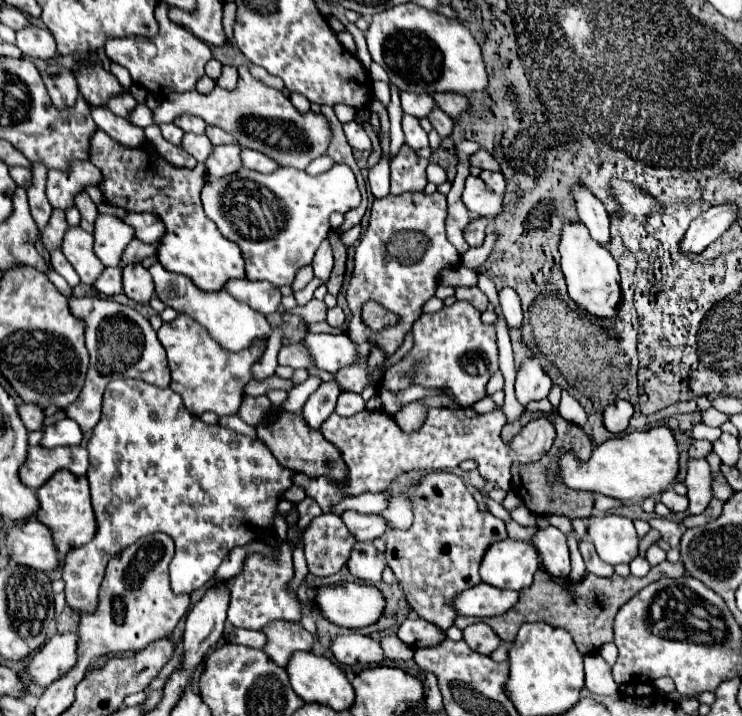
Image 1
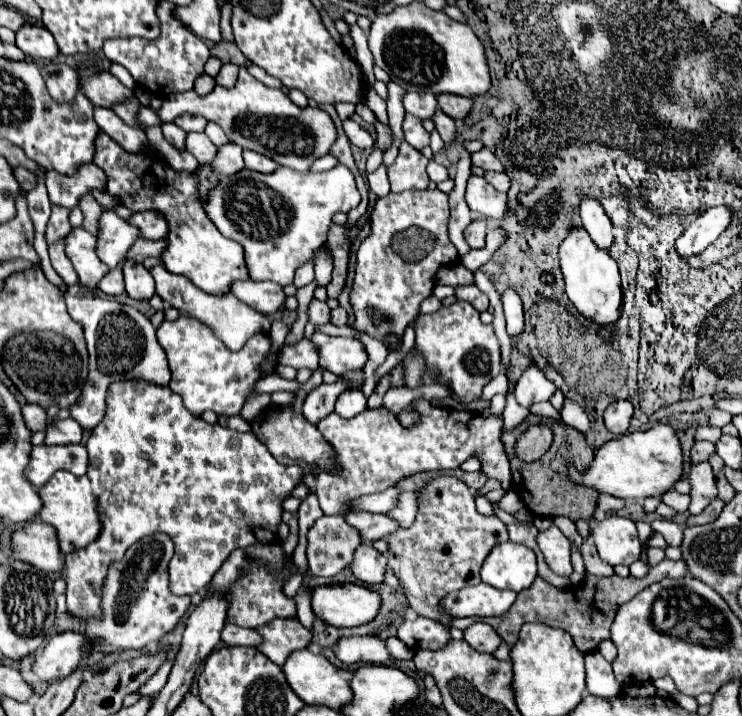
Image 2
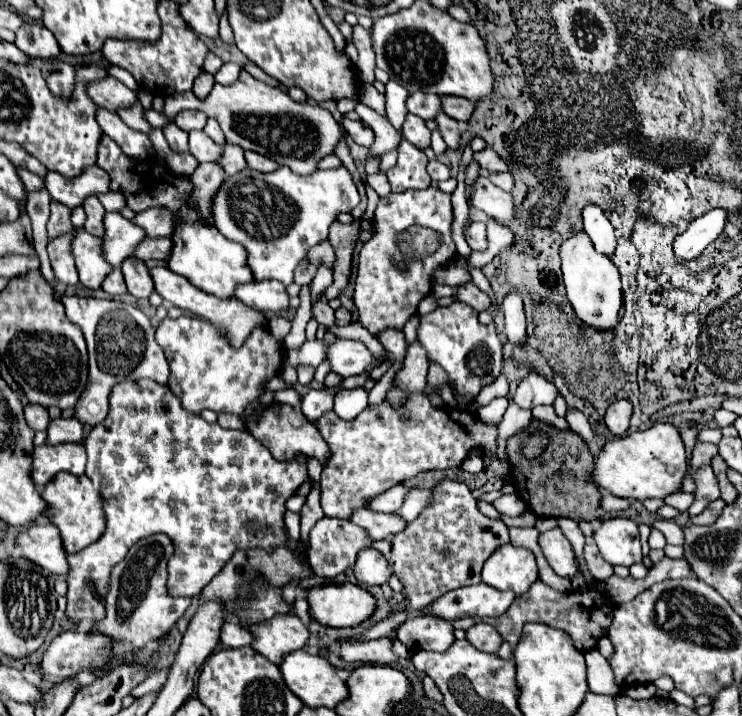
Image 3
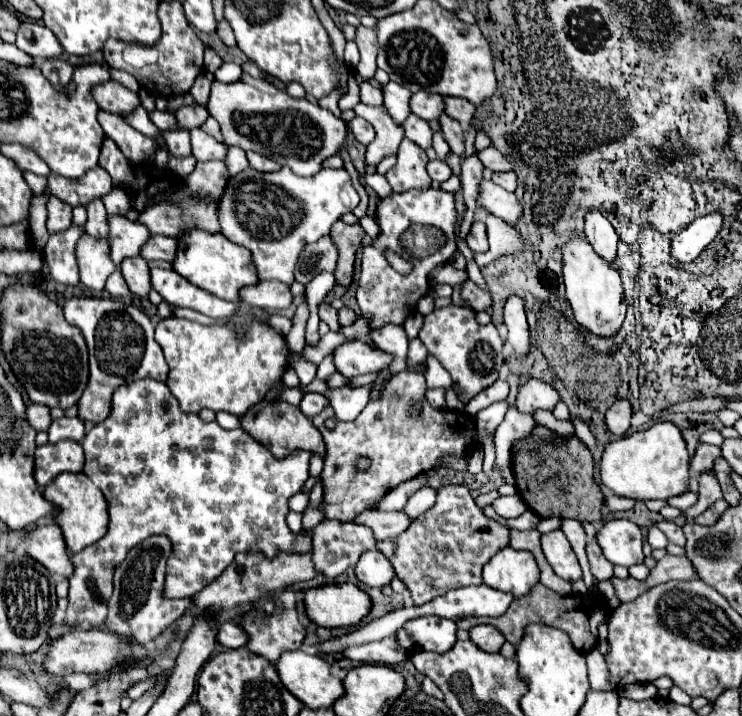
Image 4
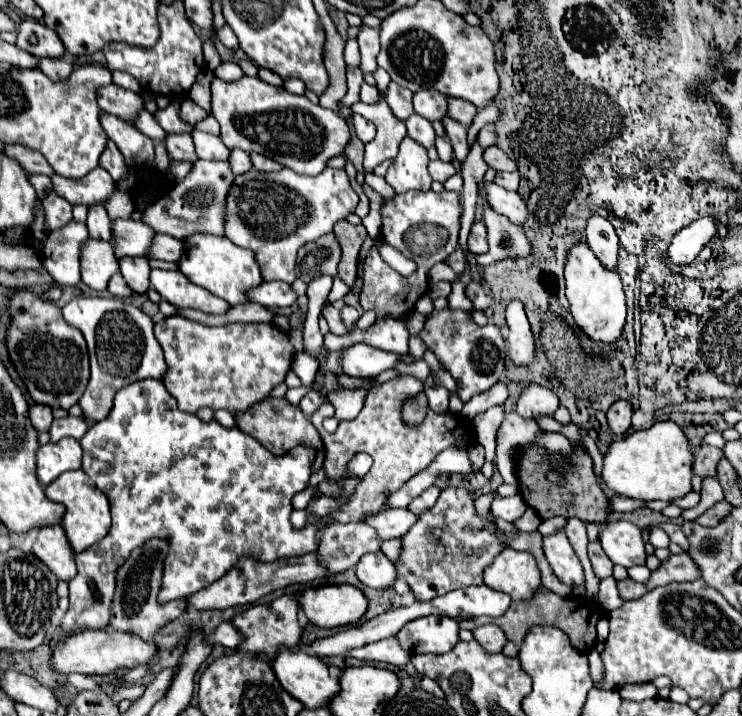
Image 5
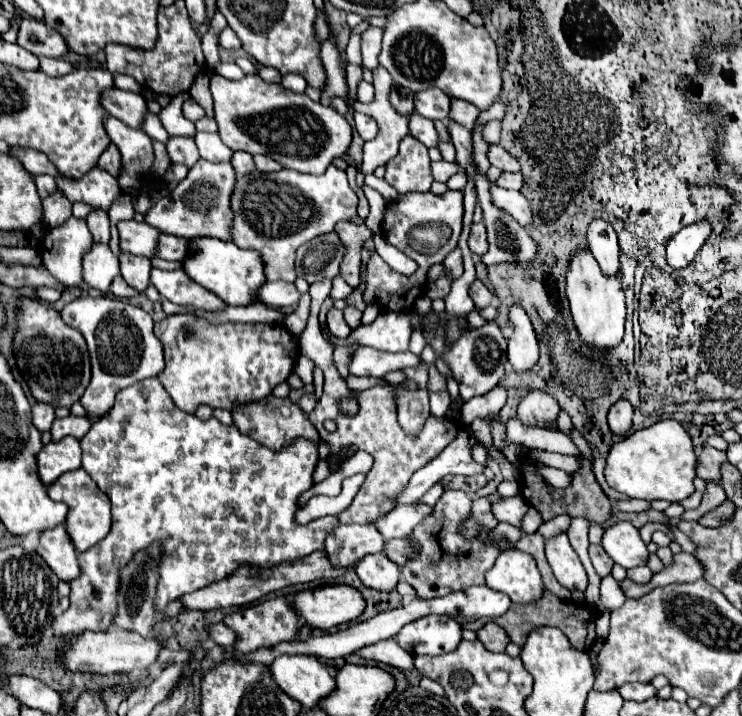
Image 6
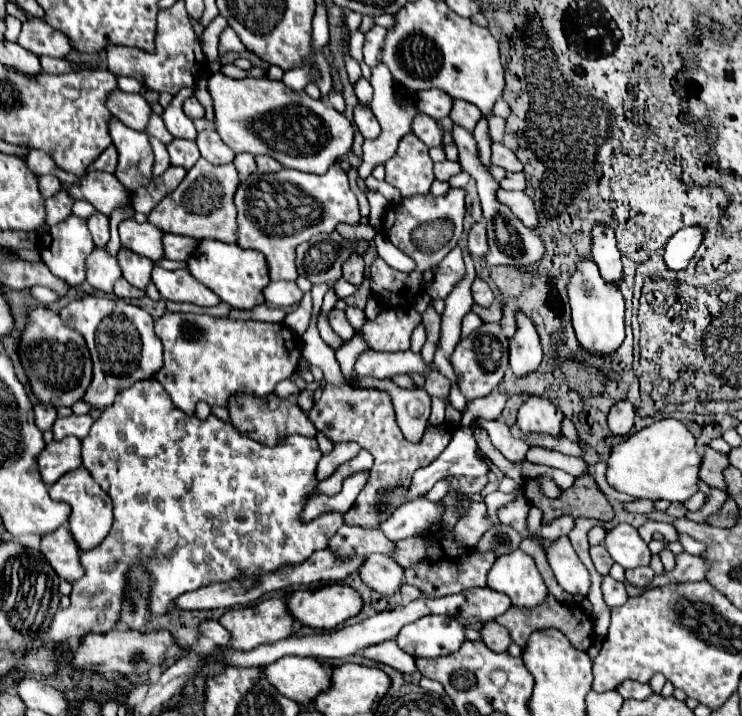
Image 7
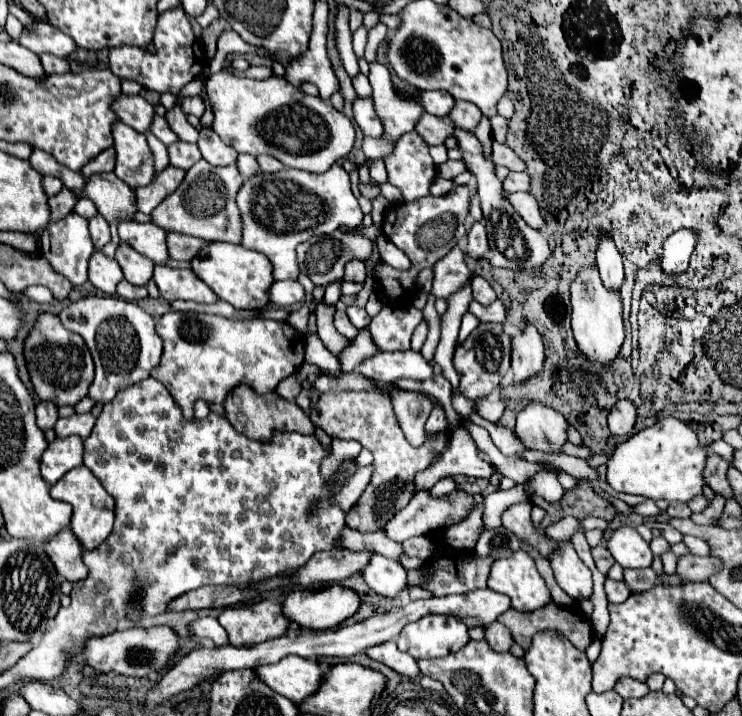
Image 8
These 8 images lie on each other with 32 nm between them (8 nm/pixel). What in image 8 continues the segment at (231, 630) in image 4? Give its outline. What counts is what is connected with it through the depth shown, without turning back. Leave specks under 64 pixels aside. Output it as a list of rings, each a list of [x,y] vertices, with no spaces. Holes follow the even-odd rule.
[[[198,618],[190,624],[192,632],[196,638],[210,638],[214,640],[216,646],[224,646],[228,644],[228,632],[224,632],[224,628],[220,626],[220,622],[216,618]]]

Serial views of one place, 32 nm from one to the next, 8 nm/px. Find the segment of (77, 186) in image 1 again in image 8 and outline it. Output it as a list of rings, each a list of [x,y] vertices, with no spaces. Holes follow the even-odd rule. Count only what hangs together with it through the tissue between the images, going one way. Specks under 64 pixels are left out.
[[[114,172],[94,174],[84,182],[82,190],[74,190],[80,198],[90,198],[100,214],[106,216],[108,222],[118,218],[120,222],[132,220],[136,214],[136,196]]]

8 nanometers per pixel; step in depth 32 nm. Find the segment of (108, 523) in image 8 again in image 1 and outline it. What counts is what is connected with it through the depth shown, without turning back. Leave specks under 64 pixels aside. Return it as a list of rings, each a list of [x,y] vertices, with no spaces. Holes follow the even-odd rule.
[[[58,470],[40,490],[38,490],[40,508],[36,518],[50,528],[54,546],[60,556],[68,554],[72,548],[86,544],[92,540],[92,532],[96,530],[96,518],[92,516],[92,500],[90,500],[90,486],[86,476],[74,476],[68,470]]]

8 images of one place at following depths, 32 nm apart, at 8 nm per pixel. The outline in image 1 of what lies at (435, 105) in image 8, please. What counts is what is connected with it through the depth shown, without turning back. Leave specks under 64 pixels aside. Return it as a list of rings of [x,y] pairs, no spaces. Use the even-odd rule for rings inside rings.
[[[402,92],[402,94],[400,94],[400,104],[402,104],[404,114],[410,114],[410,116],[416,116],[416,118],[422,118],[422,116],[428,116],[428,112],[432,110],[434,100],[432,100],[432,96],[428,96],[428,94]]]

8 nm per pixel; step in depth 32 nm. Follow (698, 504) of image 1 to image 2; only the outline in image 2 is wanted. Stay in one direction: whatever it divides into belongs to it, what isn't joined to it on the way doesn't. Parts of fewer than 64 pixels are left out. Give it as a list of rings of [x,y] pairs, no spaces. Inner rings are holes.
[[[698,462],[698,464],[690,464],[690,474],[688,474],[688,482],[690,482],[690,514],[700,514],[710,502],[712,498],[716,498],[716,486],[714,486],[714,476],[712,476],[712,468],[708,462]]]

